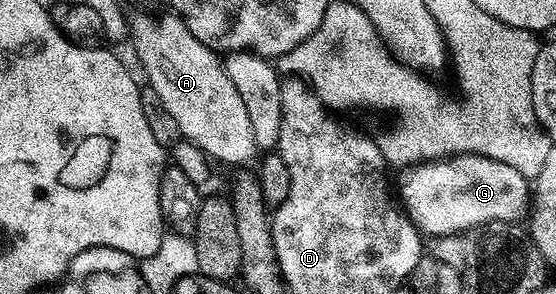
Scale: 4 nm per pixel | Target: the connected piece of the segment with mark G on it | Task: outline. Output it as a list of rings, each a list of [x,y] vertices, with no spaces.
[[[454,155],[446,159],[438,159],[431,163],[420,163],[414,167],[409,167],[403,172],[404,180],[400,183],[400,191],[398,187],[398,199],[402,204],[407,216],[412,220],[412,224],[421,232],[430,235],[452,235],[455,231],[459,233],[467,233],[473,227],[477,227],[480,223],[515,223],[519,224],[529,214],[530,211],[530,181],[526,177],[522,177],[522,173],[518,173],[518,169],[514,169],[511,165],[506,165],[497,159],[490,157],[482,157],[481,155]]]

